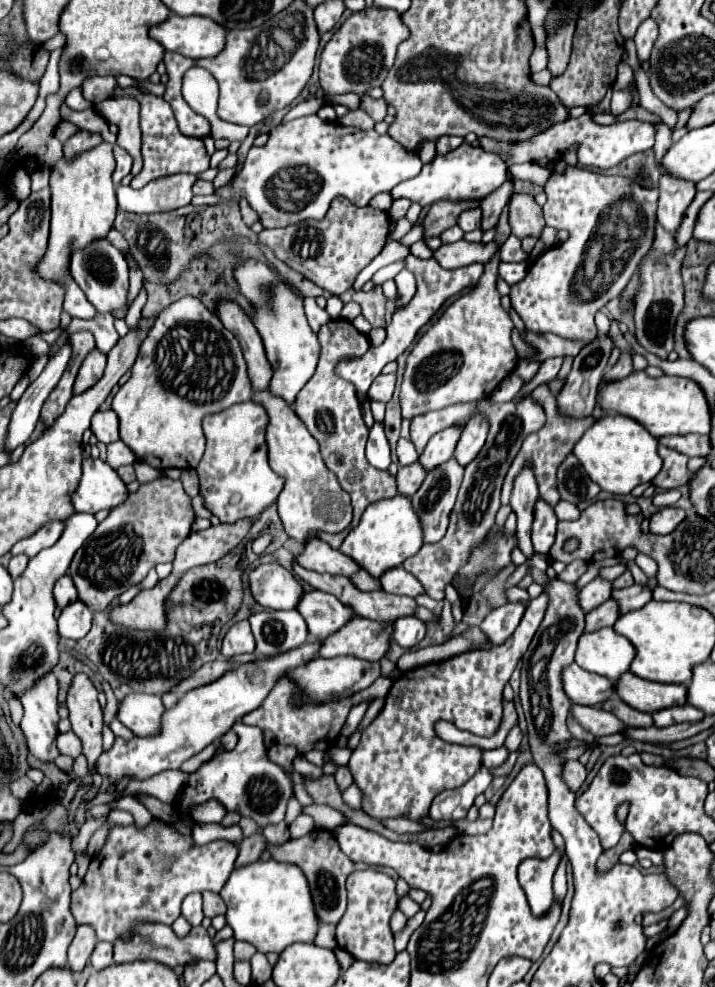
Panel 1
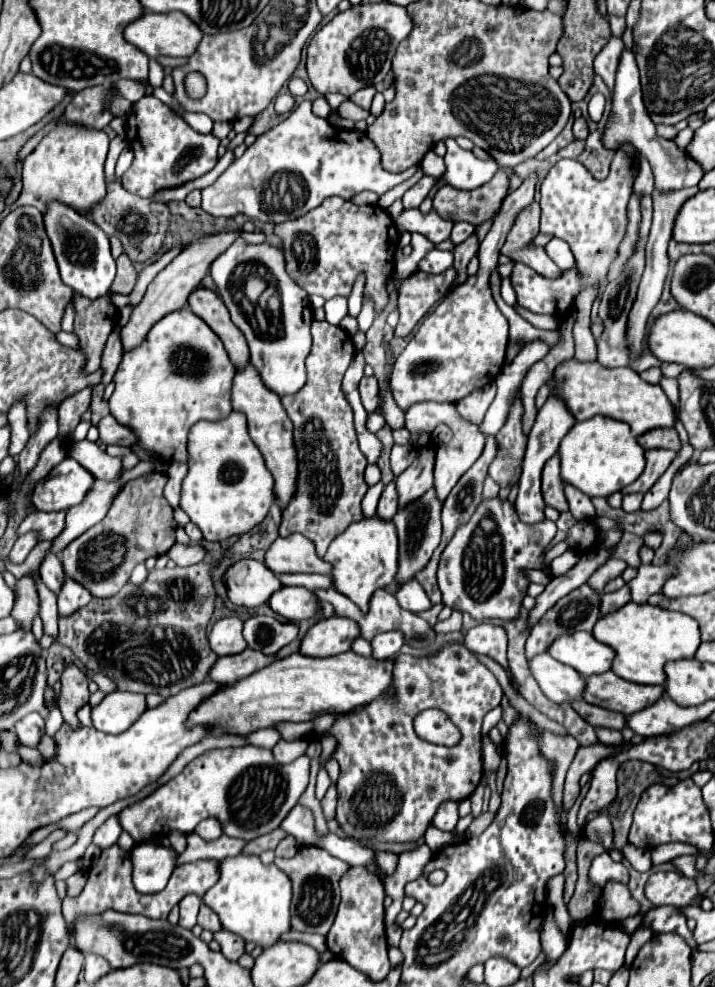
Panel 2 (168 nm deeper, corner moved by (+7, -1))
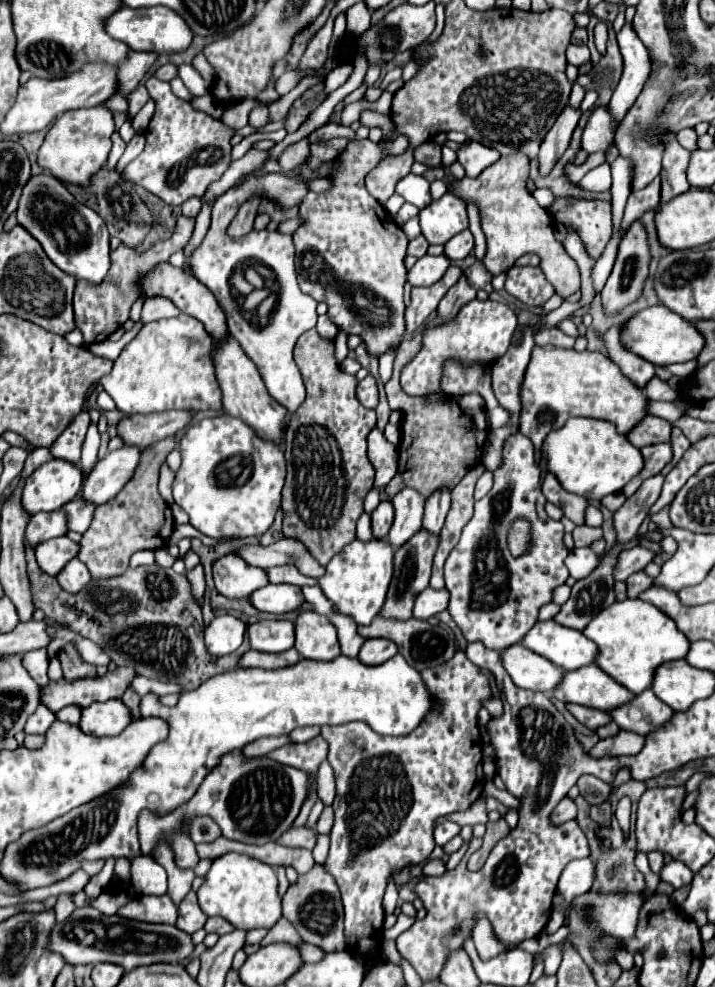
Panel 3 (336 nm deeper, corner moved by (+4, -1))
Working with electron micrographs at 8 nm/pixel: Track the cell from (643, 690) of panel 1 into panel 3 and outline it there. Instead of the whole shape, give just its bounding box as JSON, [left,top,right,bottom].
[552,665,634,711]

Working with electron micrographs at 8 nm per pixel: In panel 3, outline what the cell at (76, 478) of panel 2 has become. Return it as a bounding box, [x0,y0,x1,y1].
[22,459,82,515]

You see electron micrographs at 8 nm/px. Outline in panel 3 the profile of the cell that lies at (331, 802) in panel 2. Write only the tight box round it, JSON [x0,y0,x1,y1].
[316,807,334,835]

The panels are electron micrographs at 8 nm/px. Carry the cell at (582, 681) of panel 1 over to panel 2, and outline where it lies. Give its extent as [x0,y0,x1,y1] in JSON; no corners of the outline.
[529,653,585,703]

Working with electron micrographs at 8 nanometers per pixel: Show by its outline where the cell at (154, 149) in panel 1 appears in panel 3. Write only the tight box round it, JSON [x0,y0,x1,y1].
[124,77,236,205]

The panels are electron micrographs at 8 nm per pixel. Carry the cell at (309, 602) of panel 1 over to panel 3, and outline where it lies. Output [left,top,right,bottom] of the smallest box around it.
[248,585,300,615]

